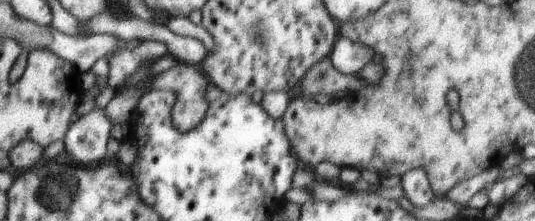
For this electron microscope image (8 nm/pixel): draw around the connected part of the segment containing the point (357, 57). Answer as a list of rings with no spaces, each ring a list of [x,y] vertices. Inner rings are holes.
[[[338,35],[329,57],[338,72],[356,74],[370,62],[370,50],[372,48],[368,48],[364,43],[357,43]]]

